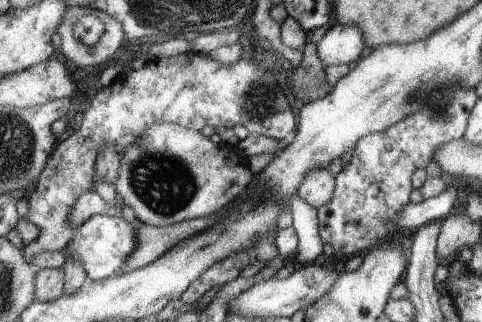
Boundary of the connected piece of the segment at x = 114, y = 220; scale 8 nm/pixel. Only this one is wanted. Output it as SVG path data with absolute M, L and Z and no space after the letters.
M96 214L75 229L74 237L60 252L65 254L67 260L72 258L83 264L89 281L112 277L116 272L121 272L131 255L135 254L140 226L142 221L138 219L128 223L122 217Z

